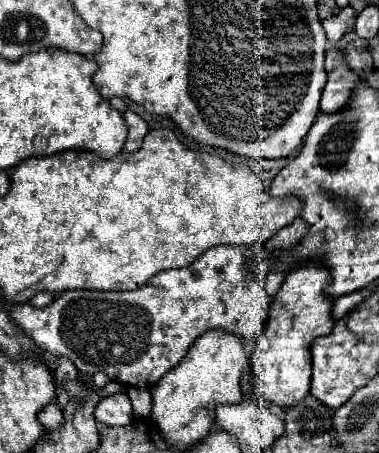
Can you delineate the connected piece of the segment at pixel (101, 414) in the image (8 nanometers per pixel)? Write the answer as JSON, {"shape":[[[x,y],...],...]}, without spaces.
{"shape":[[[115,393],[103,397],[95,407],[95,419],[103,425],[131,425],[133,423],[133,409],[131,401],[125,393]]]}

